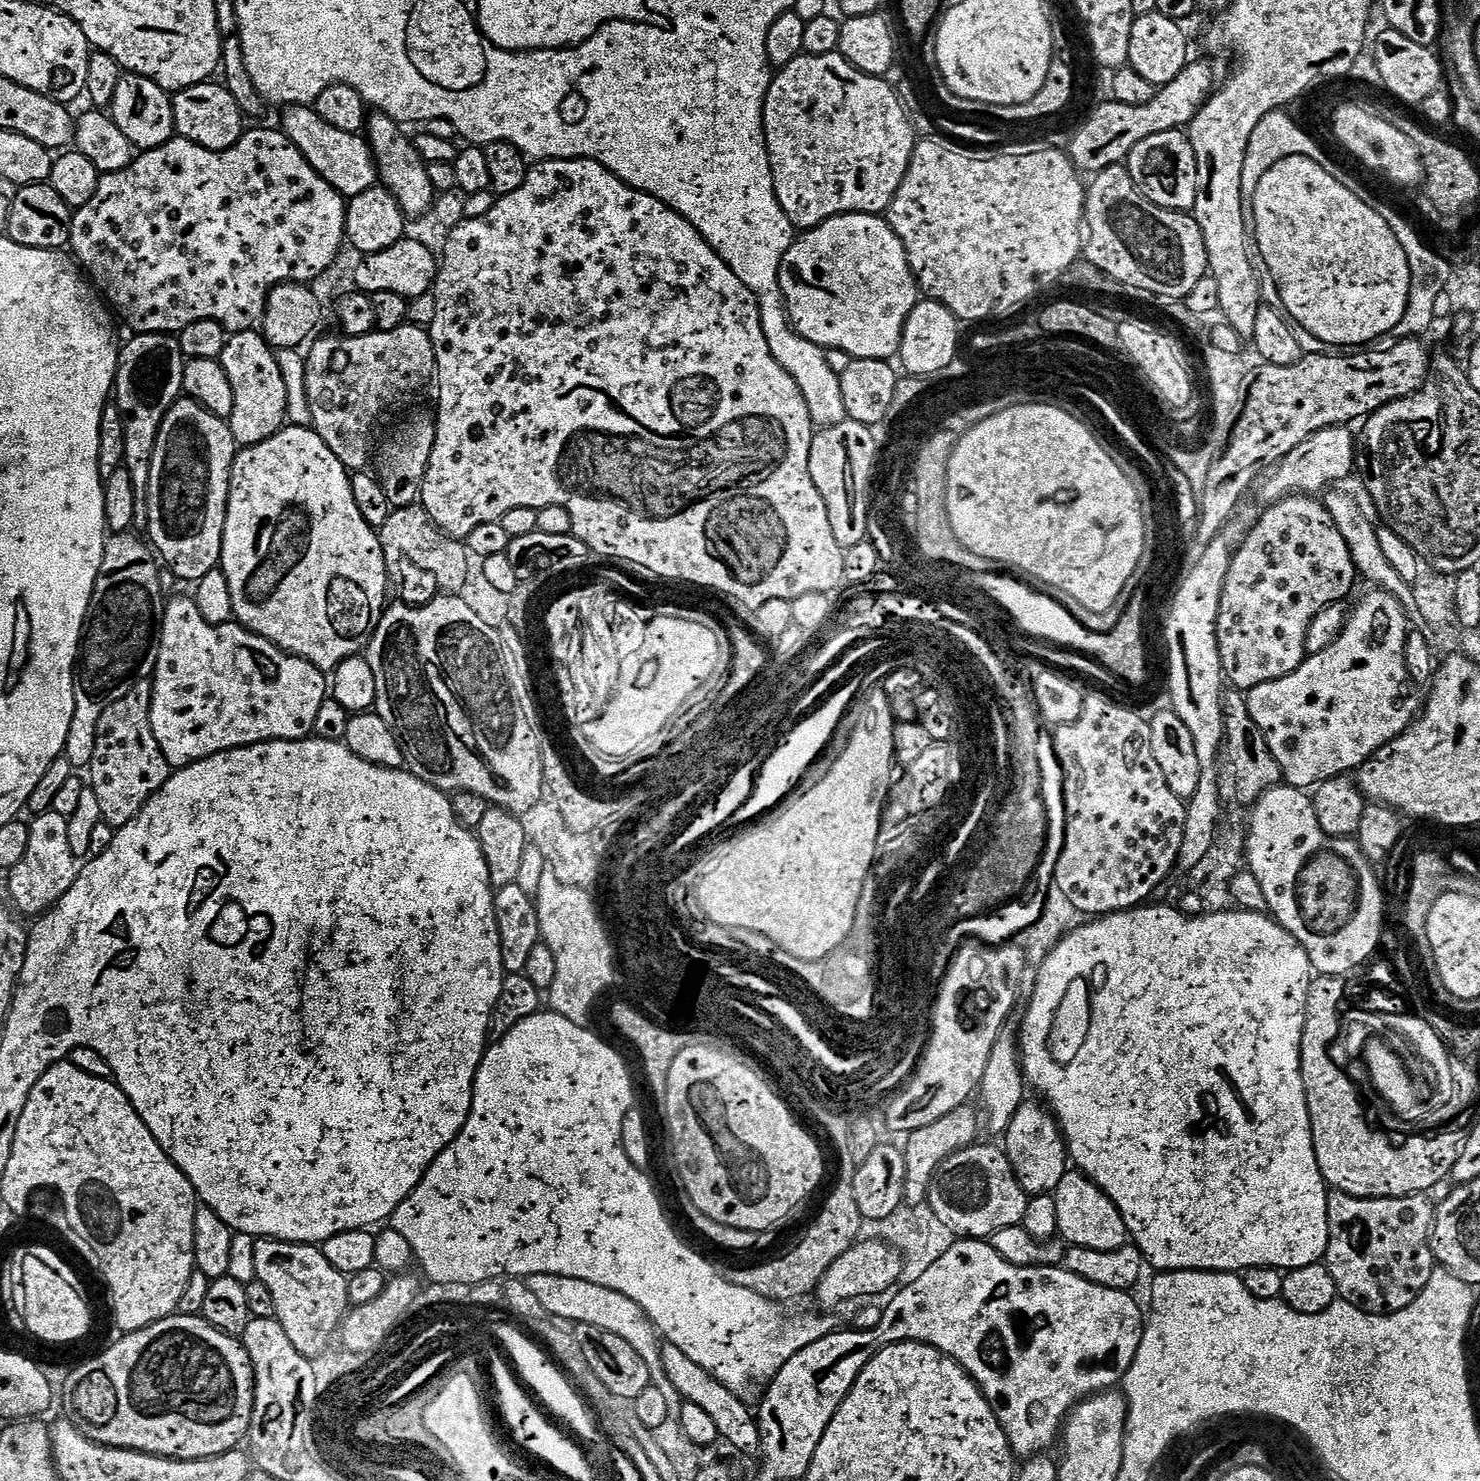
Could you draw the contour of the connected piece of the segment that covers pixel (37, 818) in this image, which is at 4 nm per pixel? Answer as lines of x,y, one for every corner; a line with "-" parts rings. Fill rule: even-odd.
49,810
33,815
31,819
26,854
6,876
7,895
25,917
39,918
64,897
70,886
74,886
78,857
70,848
68,817

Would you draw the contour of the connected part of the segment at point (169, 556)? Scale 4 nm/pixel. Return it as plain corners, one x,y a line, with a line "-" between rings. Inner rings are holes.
181,398
162,418
154,462
150,462
146,536
159,559
167,567
169,564
180,580
198,581
220,563
232,463
237,451
227,419
215,416
198,402

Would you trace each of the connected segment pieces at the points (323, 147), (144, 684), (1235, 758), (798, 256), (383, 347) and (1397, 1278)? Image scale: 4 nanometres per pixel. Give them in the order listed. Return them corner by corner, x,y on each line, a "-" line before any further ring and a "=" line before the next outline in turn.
293,104
285,107
283,112
279,127
288,135
290,142
294,142
302,158
306,158
317,174
326,178
326,182
330,182
330,186
334,186
341,196
351,198
377,187
376,159
372,157
372,148
361,133
330,126
330,122
316,113
315,107
306,104
=
143,680
130,690
130,694
122,694
118,702
106,706
98,722
98,742
94,742
94,758
90,765
90,786
98,796
103,821
114,829
133,820
149,798
162,790
174,771
158,746
158,738
154,738
151,710
152,681
=
1240,690
1225,691
1224,701
1224,743
1226,745
1226,764
1232,767
1236,775
1236,800
1245,806
1255,804
1262,794
1271,788
1281,787
1284,775
1278,766
1278,758
1270,754
1270,746
1266,742
1266,734
1258,730
1258,722
1254,722
1250,714
1247,695
=
844,212
840,216
822,222
816,228
801,231
793,239
790,250
786,250
780,263
780,289
784,295
784,303
788,305
788,319
792,321
792,327
796,329
797,334
810,342
814,342
819,348
825,350
837,348
838,351
845,352
845,357
854,360
891,361
899,353
906,318
910,318
910,314
918,302
916,275
912,273
912,268
908,264
908,255
898,238
898,234
888,225
888,221
883,215
871,212
=
405,322
402,326
385,332
375,330
364,336
321,335
307,349
309,352
306,352
305,388
309,408
312,411
311,427
322,438
322,442
326,442
330,450
334,450
338,462
342,462
349,473
363,472
369,467
374,456
372,435
375,434
376,423
383,418
384,411
395,400
400,400
403,396
426,387
428,383
430,385
433,383
436,374
436,355
431,331
427,327
419,328
412,323
=
1329,1191
1328,1194
1328,1255
1326,1263
1330,1274
1336,1283
1336,1290
1339,1299
1350,1302
1354,1306
1358,1306
1364,1312
1371,1312
1374,1316
1388,1316
1392,1312
1398,1310
1406,1310
1406,1306
1410,1306
1410,1302
1414,1302
1414,1298
1418,1298
1418,1294
1422,1294
1422,1290
1426,1286
1426,1282
1430,1282
1430,1274
1437,1267
1436,1256
1432,1252
1432,1221
1434,1219
1433,1201
1428,1201
1427,1195
1418,1196
1351,1196
1345,1192

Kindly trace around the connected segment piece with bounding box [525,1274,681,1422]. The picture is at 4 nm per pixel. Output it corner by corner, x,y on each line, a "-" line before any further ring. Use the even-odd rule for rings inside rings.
534,1274
528,1276
525,1281
549,1317
567,1318
575,1325
580,1323
592,1324
596,1328
621,1336
622,1339
629,1342
648,1365
652,1380
651,1385
665,1396
669,1421
679,1421
681,1396
664,1370
661,1358
661,1337
653,1325
652,1319
649,1318
642,1306
638,1305
638,1302
631,1301
626,1295
619,1294
616,1290
609,1290
606,1286
597,1286
592,1282
586,1282
584,1279
565,1278
562,1275

